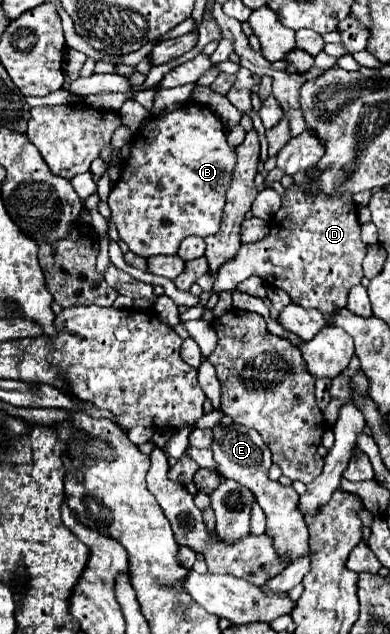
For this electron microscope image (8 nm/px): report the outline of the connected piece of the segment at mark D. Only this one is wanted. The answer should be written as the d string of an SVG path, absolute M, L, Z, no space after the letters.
M309 170L307 176L311 178L313 194L307 196L297 184L287 188L281 208L269 222L269 228L271 228L269 236L265 236L263 240L259 240L255 244L241 244L241 248L237 250L233 260L229 260L227 264L223 264L219 268L217 280L215 280L215 292L233 292L239 282L243 282L245 278L255 274L255 276L263 278L267 284L271 284L275 288L283 288L291 296L291 302L295 302L303 308L321 310L325 320L331 316L331 312L335 308L343 308L347 304L349 290L363 280L361 260L363 260L365 248L367 248L359 236L361 228L357 224L357 206L355 206L351 194L327 196L327 194L317 192L317 188L313 186L313 170Z

